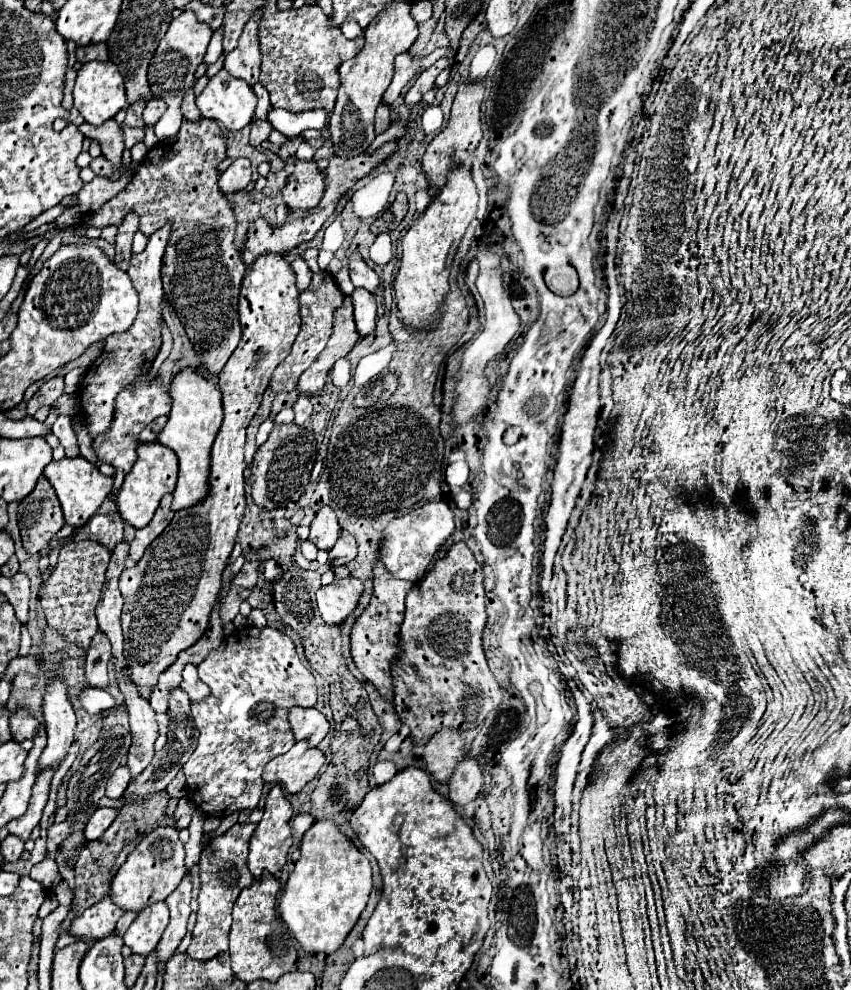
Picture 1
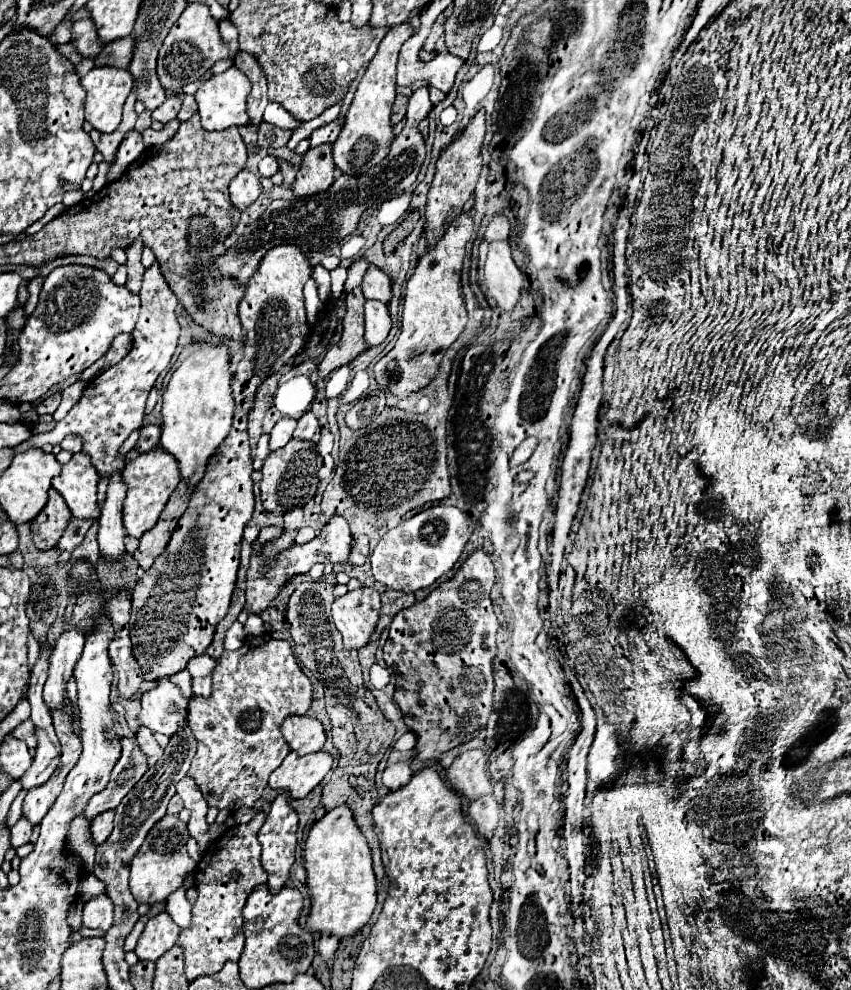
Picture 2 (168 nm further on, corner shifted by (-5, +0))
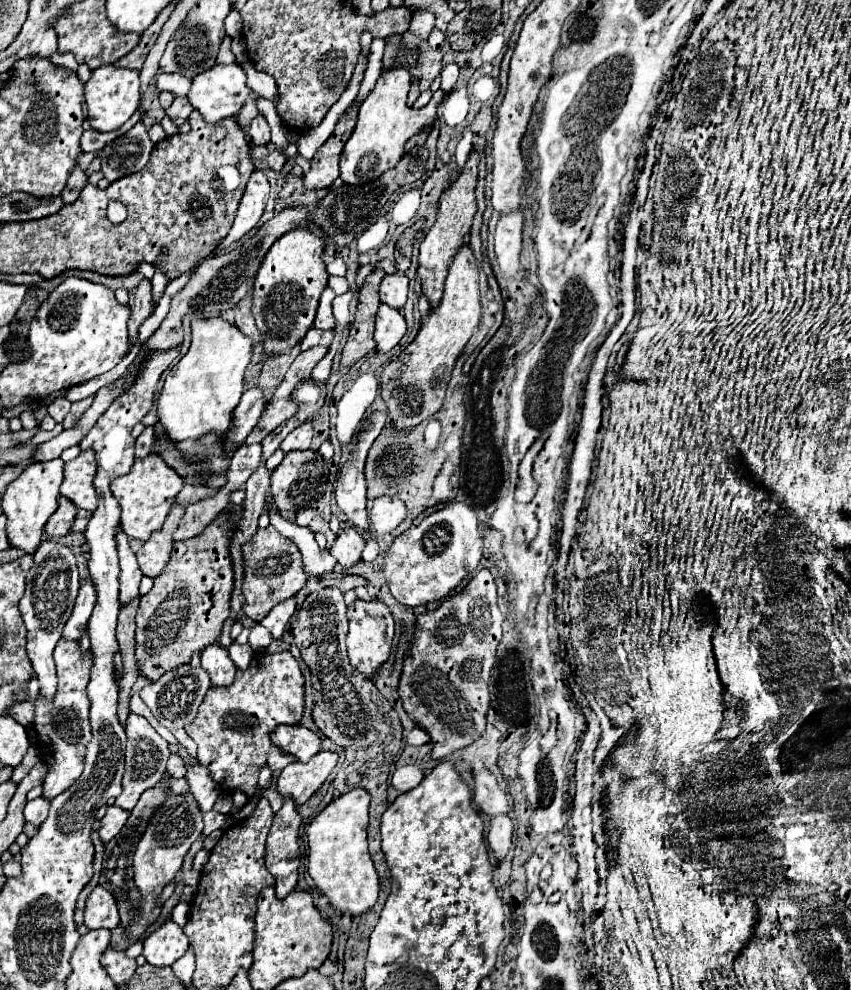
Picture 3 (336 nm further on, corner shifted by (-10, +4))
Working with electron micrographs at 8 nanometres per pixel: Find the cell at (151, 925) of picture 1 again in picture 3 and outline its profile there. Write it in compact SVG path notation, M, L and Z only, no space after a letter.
M167 919L157 931L153 931L143 941L143 955L147 963L165 967L177 961L189 947L189 941L183 933L183 929L173 921Z

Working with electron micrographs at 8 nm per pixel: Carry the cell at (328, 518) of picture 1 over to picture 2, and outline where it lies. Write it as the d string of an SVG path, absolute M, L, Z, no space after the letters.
M332 517L332 521L322 529L322 533L316 539L312 539L310 543L292 545L292 549L284 549L282 553L278 553L278 557L272 557L272 559L266 559L262 555L264 545L258 545L252 551L250 567L246 573L246 605L244 605L244 609L248 613L260 615L264 609L268 609L272 605L272 601L278 597L280 589L294 575L308 573L314 563L346 563L346 559L350 555L350 547L352 547L352 535L350 535L346 519L342 519L342 517Z

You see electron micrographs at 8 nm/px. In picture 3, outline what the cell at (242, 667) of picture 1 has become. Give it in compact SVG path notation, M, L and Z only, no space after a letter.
M289 651L255 653L247 669L237 669L235 681L229 687L215 687L207 691L199 705L197 717L185 727L187 735L197 743L197 759L209 769L211 779L223 793L243 791L253 797L261 767L279 773L287 763L295 761L287 751L279 751L271 743L271 731L277 725L295 725L301 721L305 709L305 679L299 663Z

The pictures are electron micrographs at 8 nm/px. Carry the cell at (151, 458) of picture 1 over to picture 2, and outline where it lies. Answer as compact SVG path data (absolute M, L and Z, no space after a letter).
M152 449L148 453L132 457L122 471L122 479L128 487L126 499L124 499L124 511L122 511L124 513L124 529L130 537L140 539L146 531L150 531L156 525L168 497L180 483L178 461L162 449Z

